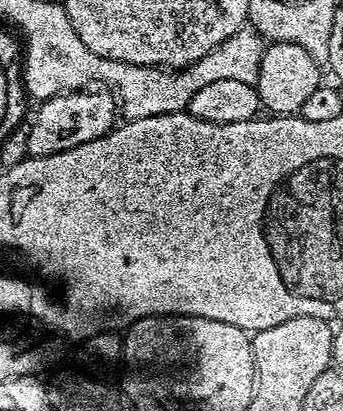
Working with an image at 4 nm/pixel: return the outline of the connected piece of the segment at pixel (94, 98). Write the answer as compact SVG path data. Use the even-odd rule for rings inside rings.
M108 91L60 93L58 97L40 102L36 108L33 122L31 117L27 125L27 154L31 157L59 155L63 151L71 151L71 147L91 143L111 132L119 121L119 106Z

